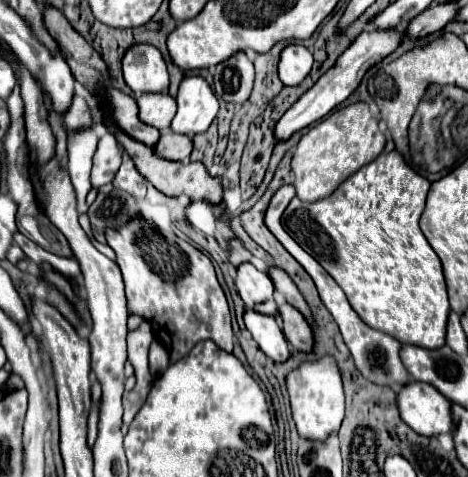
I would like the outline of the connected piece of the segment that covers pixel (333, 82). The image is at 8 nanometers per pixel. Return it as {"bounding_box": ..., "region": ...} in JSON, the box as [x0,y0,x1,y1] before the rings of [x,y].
{"bounding_box":[273,29,403,141],"region":[[[393,29],[393,31],[363,31],[355,43],[345,51],[345,55],[341,55],[341,59],[337,59],[337,63],[305,93],[301,95],[301,99],[297,99],[297,103],[293,103],[285,115],[277,121],[273,135],[277,141],[287,141],[293,133],[309,127],[311,123],[319,121],[321,117],[325,117],[333,107],[337,107],[339,103],[343,103],[361,83],[363,75],[379,61],[383,61],[401,41],[403,41],[403,31]]]}

